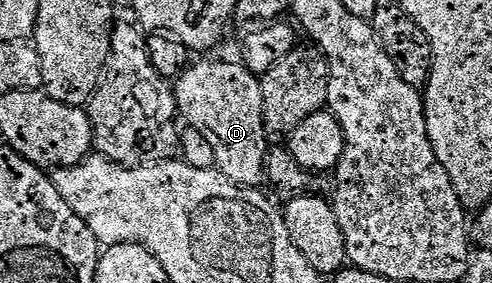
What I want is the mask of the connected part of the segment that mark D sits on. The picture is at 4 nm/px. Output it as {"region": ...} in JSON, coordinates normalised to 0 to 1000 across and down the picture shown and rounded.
{"region":[[[480,212],[396,216],[360,272],[352,314],[364,406],[429,505],[439,541],[441,604],[490,664],[530,668],[549,537],[530,279]]]}

